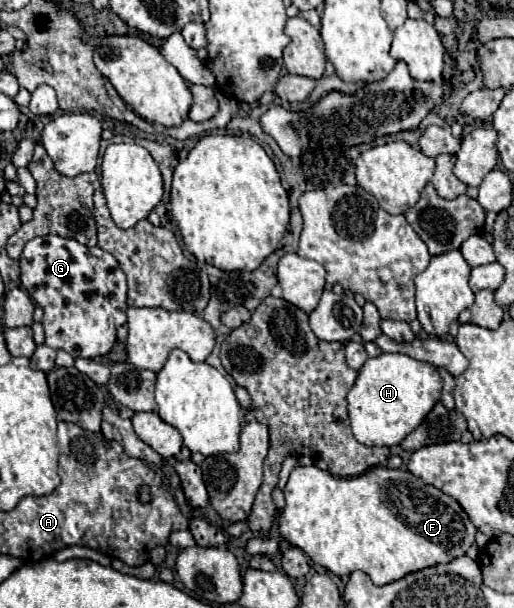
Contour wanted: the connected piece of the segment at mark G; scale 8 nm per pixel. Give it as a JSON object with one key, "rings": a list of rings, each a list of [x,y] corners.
{"rings":[[[51,233],[25,243],[19,267],[21,287],[43,309],[45,345],[87,359],[111,351],[117,329],[127,321],[127,279],[111,253]]]}

